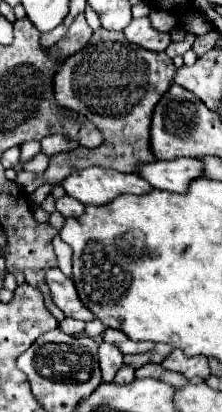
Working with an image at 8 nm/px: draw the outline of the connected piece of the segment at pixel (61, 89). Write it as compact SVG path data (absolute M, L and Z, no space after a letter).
M98 29L94 31L90 43L78 53L58 59L58 69L54 75L54 95L60 107L82 113L92 121L104 135L104 141L96 149L78 147L70 157L50 157L46 173L36 175L20 171L16 185L28 195L44 185L56 185L64 181L74 169L86 167L108 167L120 173L138 173L138 165L156 161L150 153L150 113L160 101L162 93L174 83L176 67L166 53L152 53L138 45L126 41L124 33Z

